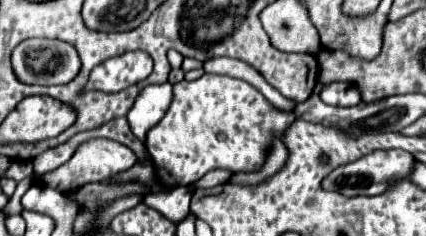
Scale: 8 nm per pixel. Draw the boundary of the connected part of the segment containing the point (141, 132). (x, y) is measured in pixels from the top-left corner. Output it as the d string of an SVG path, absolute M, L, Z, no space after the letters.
M171 83L147 85L135 99L131 111L125 115L135 137L145 139L147 127L153 127L171 103Z

